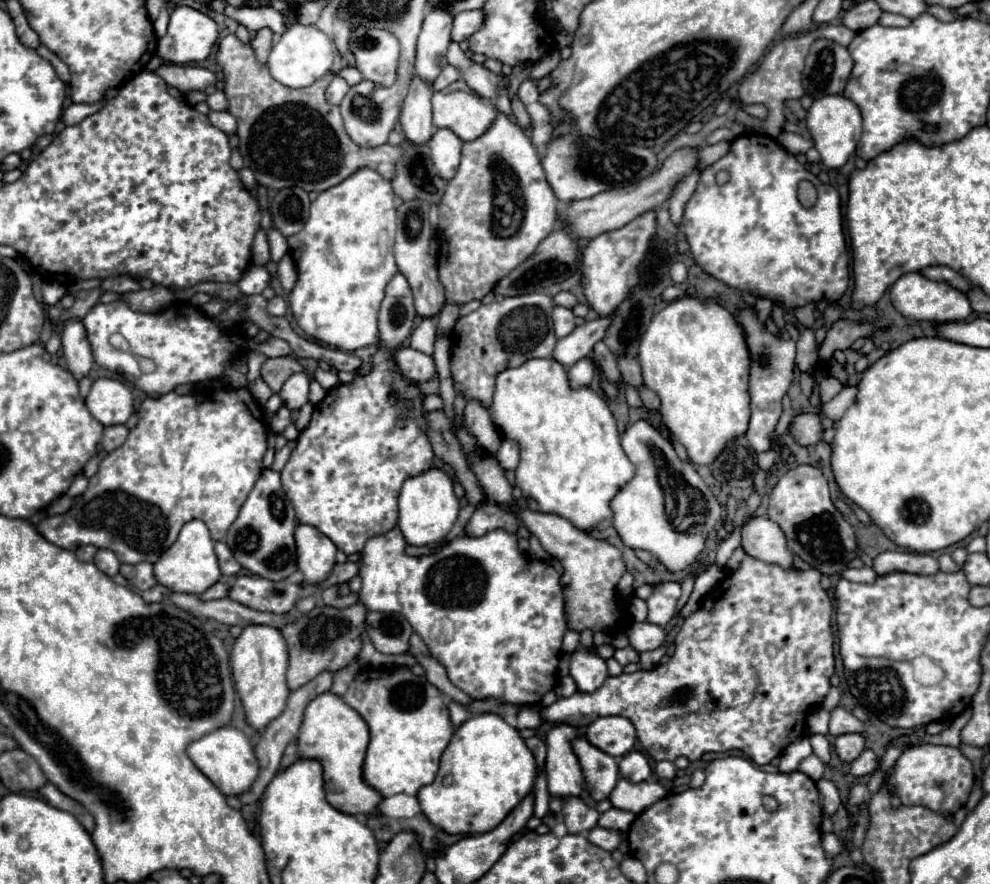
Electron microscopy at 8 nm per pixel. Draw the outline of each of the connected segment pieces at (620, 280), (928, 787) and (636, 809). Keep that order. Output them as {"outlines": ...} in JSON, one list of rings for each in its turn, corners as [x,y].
{"outlines":[[[[644,213],[624,225],[622,229],[608,231],[598,235],[588,243],[582,255],[582,287],[588,299],[588,305],[594,307],[598,317],[608,317],[616,311],[616,307],[626,299],[628,289],[638,279],[638,263],[644,259],[648,251],[648,243],[656,233],[654,213]]],[[[916,745],[906,749],[894,765],[894,775],[888,781],[890,789],[898,793],[904,805],[924,805],[938,813],[956,813],[968,799],[974,783],[972,763],[958,747],[944,745]]],[[[624,777],[618,779],[616,789],[610,793],[610,803],[618,809],[632,811],[632,813],[642,813],[648,805],[656,803],[666,795],[666,787],[660,781],[642,781],[642,783],[632,783]]]]}

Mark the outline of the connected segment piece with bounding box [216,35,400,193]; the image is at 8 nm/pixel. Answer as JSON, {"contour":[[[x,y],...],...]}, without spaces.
{"contour":[[[228,35],[218,45],[216,61],[224,73],[224,93],[228,111],[238,121],[238,151],[244,157],[244,167],[250,167],[256,181],[268,189],[300,187],[304,191],[326,191],[356,169],[368,167],[384,179],[394,177],[394,165],[400,159],[400,145],[380,145],[364,149],[348,137],[340,109],[324,97],[332,73],[326,73],[316,83],[304,89],[290,89],[278,83],[266,65],[260,65],[250,45],[242,45],[236,35]]]}

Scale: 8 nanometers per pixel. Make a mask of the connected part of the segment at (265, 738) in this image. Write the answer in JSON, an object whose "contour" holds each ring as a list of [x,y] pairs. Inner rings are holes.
{"contour":[[[324,671],[324,673],[316,675],[312,681],[308,681],[306,685],[302,685],[300,689],[296,689],[296,691],[292,691],[292,693],[290,693],[290,699],[288,699],[288,705],[286,705],[284,713],[282,713],[278,719],[274,719],[274,721],[272,721],[272,723],[266,727],[266,731],[262,733],[260,743],[256,745],[256,757],[258,757],[260,773],[258,773],[258,777],[256,777],[256,781],[254,781],[252,789],[250,789],[250,791],[246,791],[246,793],[242,793],[242,795],[238,797],[242,803],[254,803],[254,801],[258,801],[258,799],[262,797],[264,789],[268,787],[268,783],[272,781],[272,777],[278,773],[280,759],[282,759],[282,753],[284,753],[286,745],[288,745],[288,743],[290,743],[290,741],[292,741],[292,739],[298,735],[300,721],[302,721],[302,715],[304,715],[306,705],[308,705],[308,703],[310,703],[314,697],[318,697],[320,693],[330,691],[330,685],[332,685],[332,671]]]}

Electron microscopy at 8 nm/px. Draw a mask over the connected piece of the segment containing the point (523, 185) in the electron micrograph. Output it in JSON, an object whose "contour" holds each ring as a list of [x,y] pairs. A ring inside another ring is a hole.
{"contour":[[[498,113],[492,127],[478,137],[476,141],[464,143],[462,161],[454,179],[448,181],[446,193],[440,201],[440,223],[438,223],[438,271],[440,281],[446,289],[448,303],[468,303],[472,299],[482,299],[494,285],[506,277],[512,269],[516,269],[522,261],[526,261],[534,249],[540,245],[548,233],[554,231],[558,223],[558,199],[552,193],[544,169],[540,165],[540,157],[534,151],[526,133],[512,123],[506,115]],[[502,167],[502,183],[504,197],[494,199],[494,169]]]}

